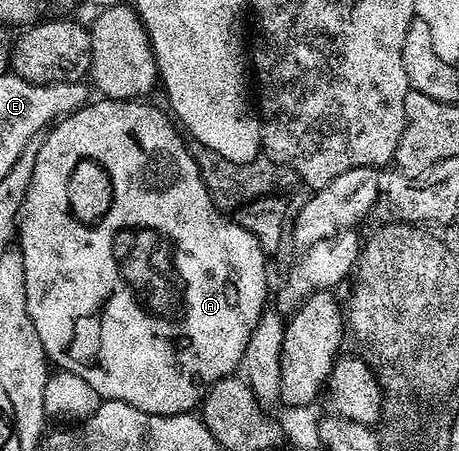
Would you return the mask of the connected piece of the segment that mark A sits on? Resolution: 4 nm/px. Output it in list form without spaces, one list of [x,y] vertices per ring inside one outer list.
[[[141,99],[96,100],[98,101],[88,102],[83,108],[61,117],[46,132],[44,146],[40,146],[40,154],[36,154],[36,166],[32,170],[28,194],[16,224],[16,244],[24,258],[24,290],[28,298],[28,314],[32,318],[32,326],[36,326],[36,334],[40,334],[47,361],[55,369],[84,378],[84,382],[88,382],[88,386],[92,386],[92,390],[96,390],[102,400],[128,402],[128,406],[136,406],[136,410],[157,416],[190,414],[201,405],[206,391],[213,384],[220,382],[220,378],[239,371],[242,355],[252,338],[252,330],[267,307],[268,256],[252,233],[233,219],[225,220],[218,213],[219,205],[206,188],[183,133],[165,111],[156,109],[150,102]]]

